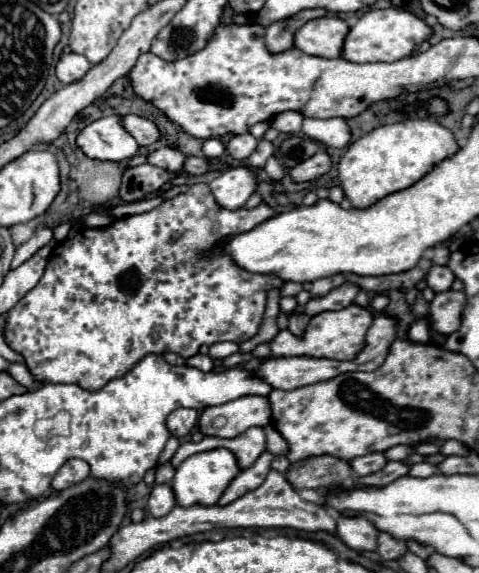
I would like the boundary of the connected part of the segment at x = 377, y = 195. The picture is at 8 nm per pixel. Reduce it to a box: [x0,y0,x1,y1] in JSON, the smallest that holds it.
[339,118,459,208]

